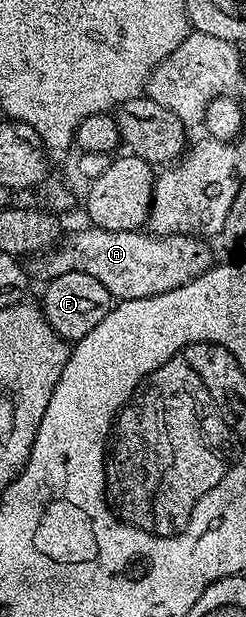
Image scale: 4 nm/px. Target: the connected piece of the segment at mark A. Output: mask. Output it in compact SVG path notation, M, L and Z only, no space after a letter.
M87 228L80 230L63 239L59 244L51 247L50 252L41 252L29 257L26 262L26 273L29 279L41 278L41 283L48 283L51 278L66 276L66 272L86 272L86 276L94 276L106 292L112 294L113 299L125 302L126 300L138 300L158 296L162 292L170 292L182 284L190 284L198 276L212 269L214 259L212 250L207 241L194 238L190 234L153 234L143 229L127 230L126 232L110 232L109 230L97 230Z

